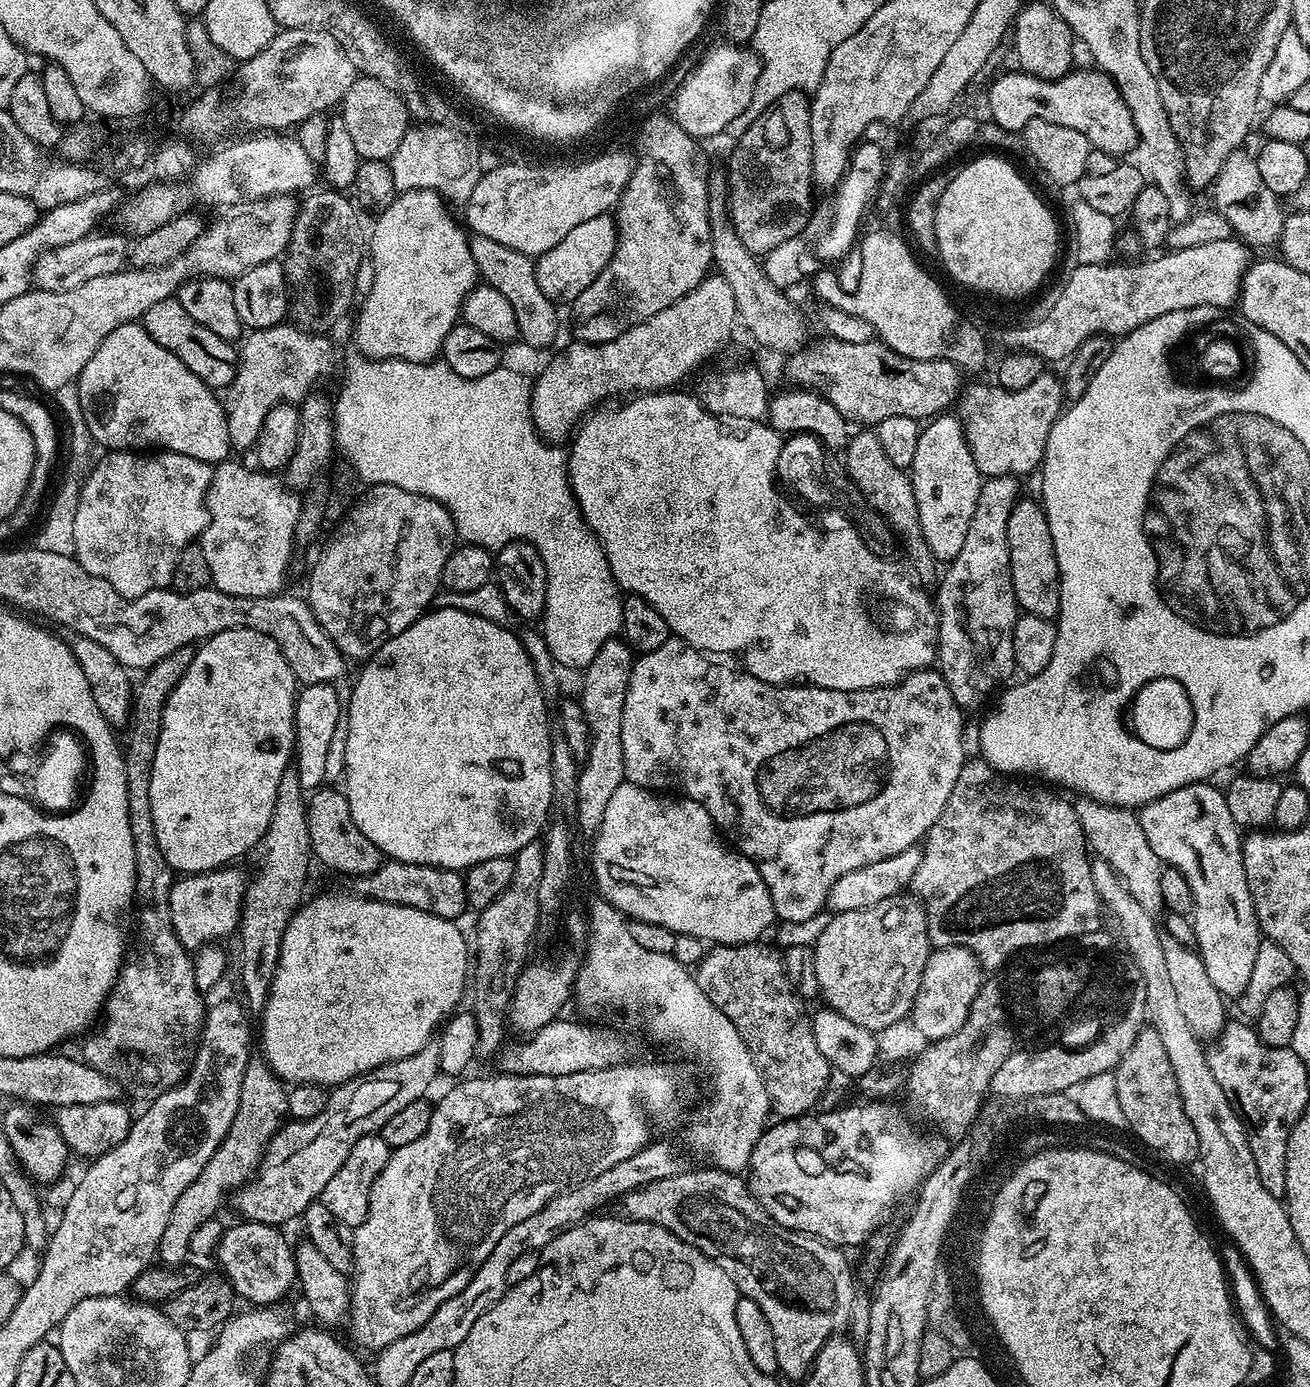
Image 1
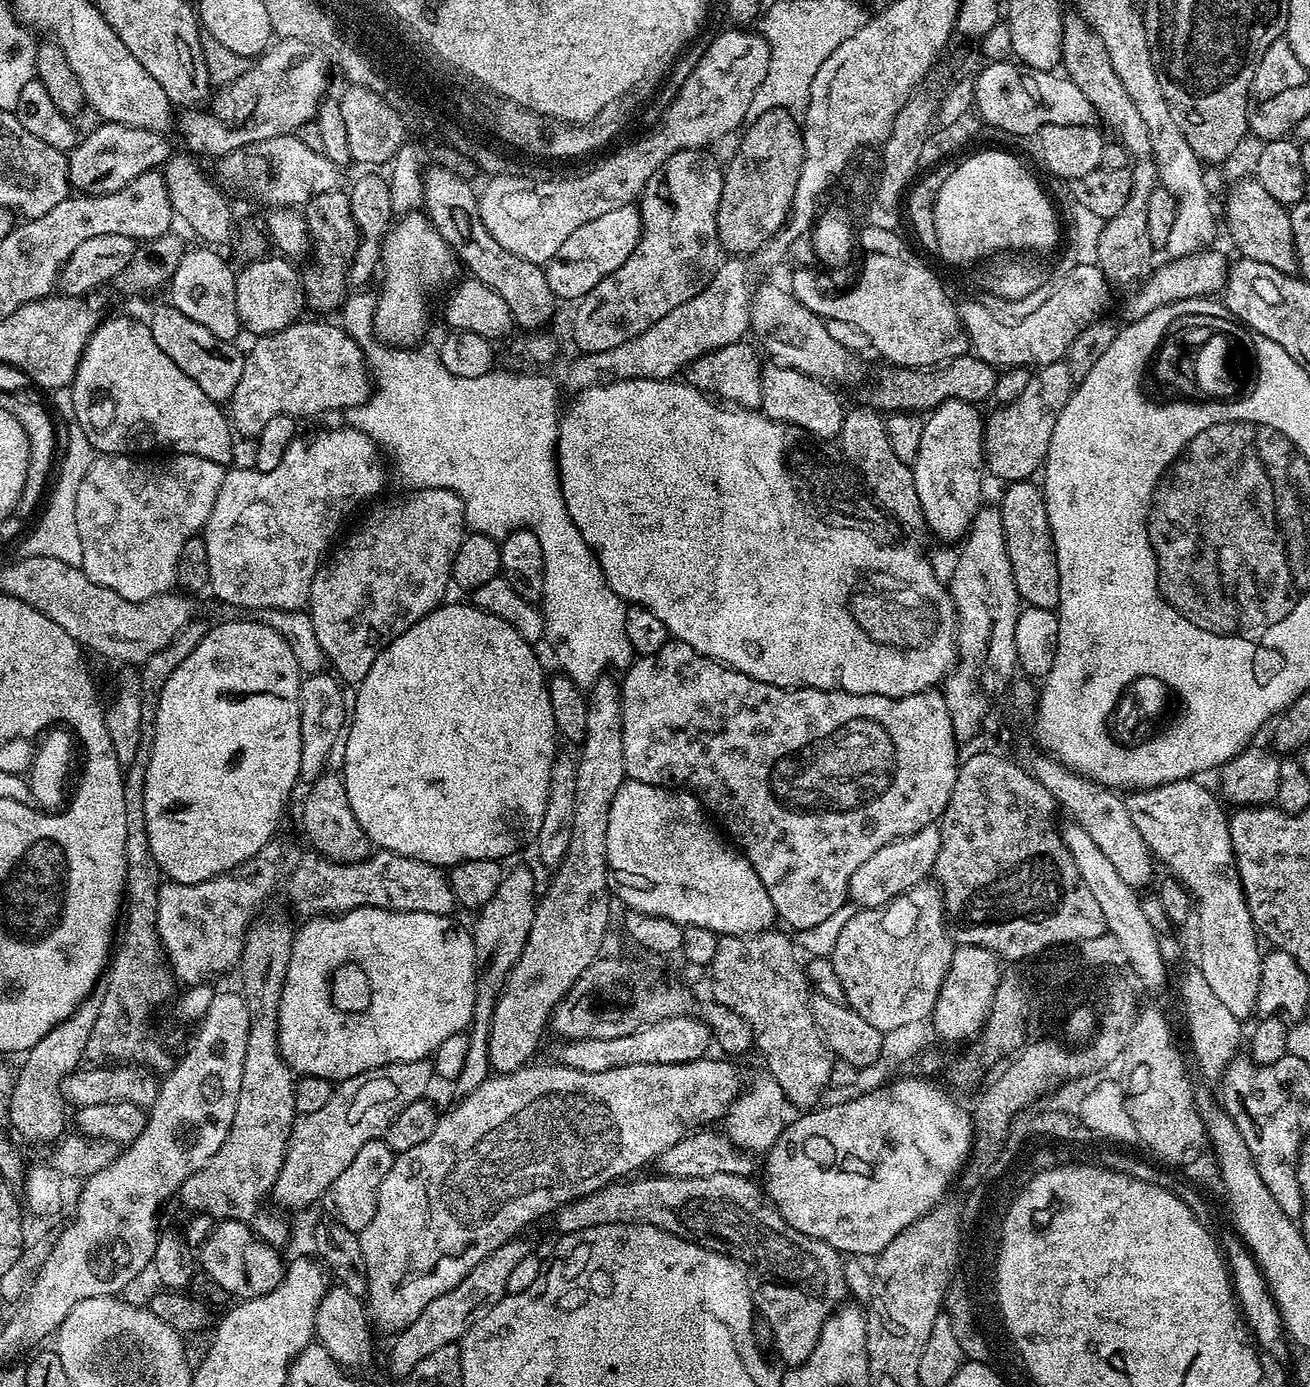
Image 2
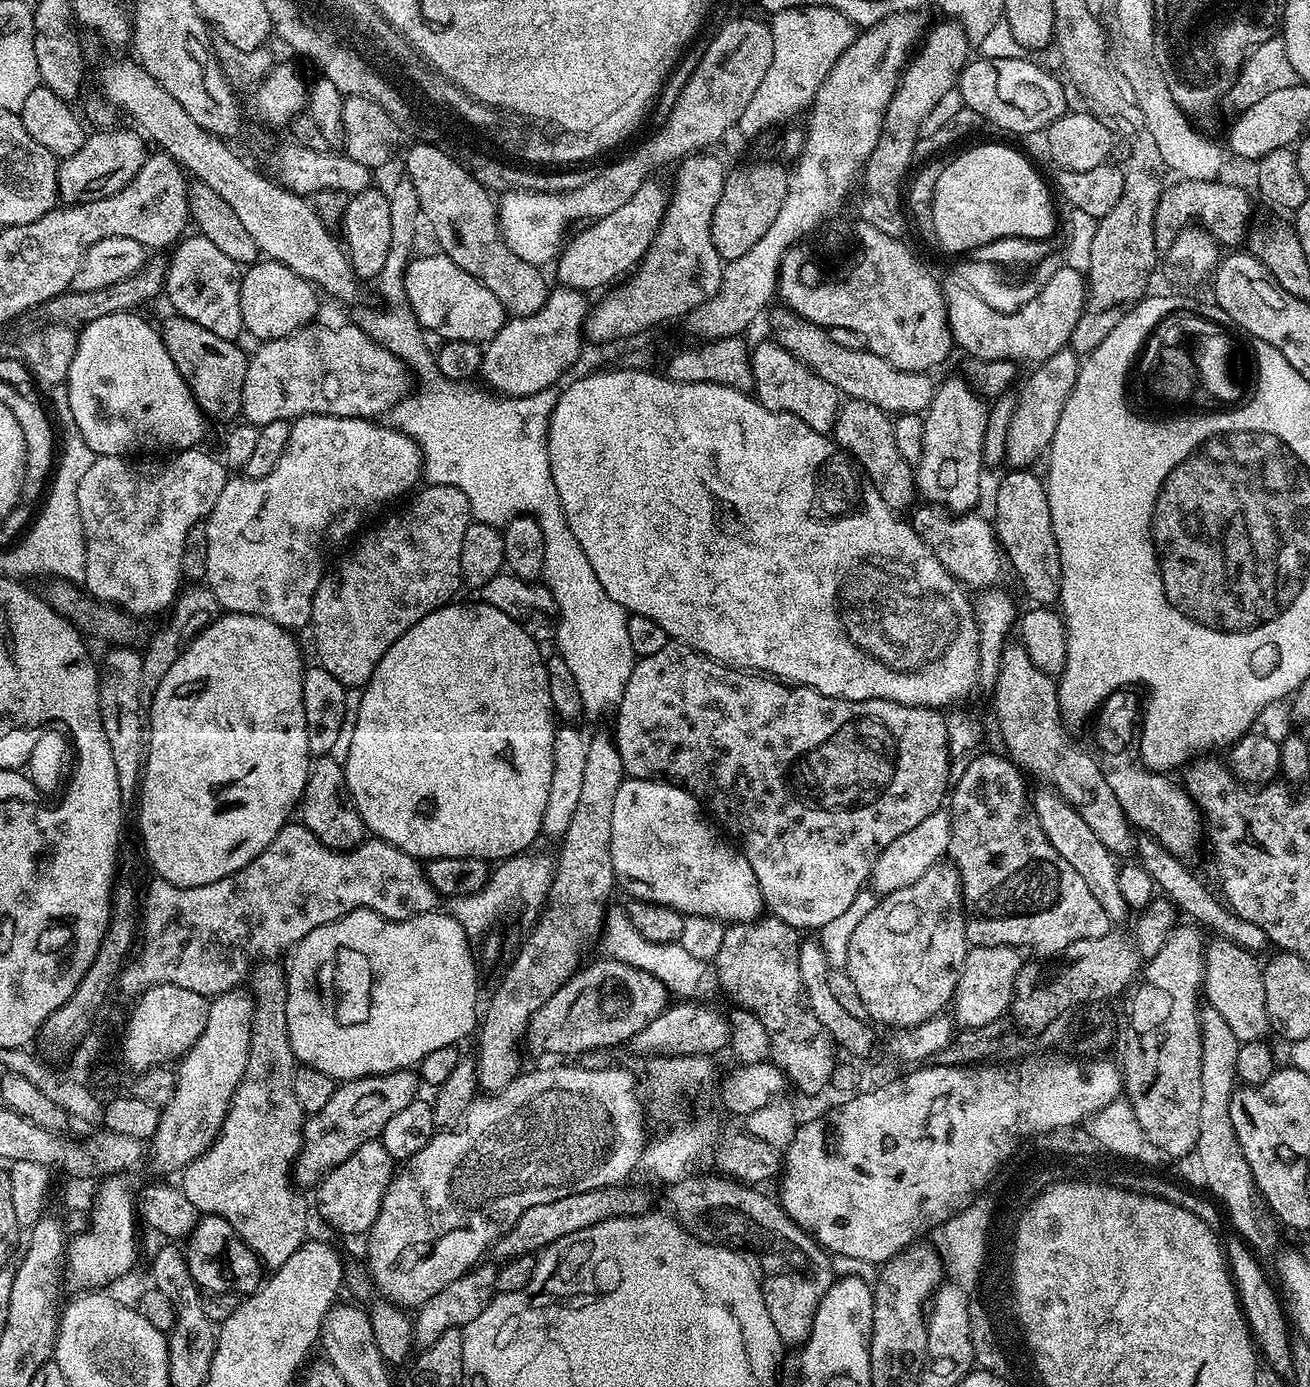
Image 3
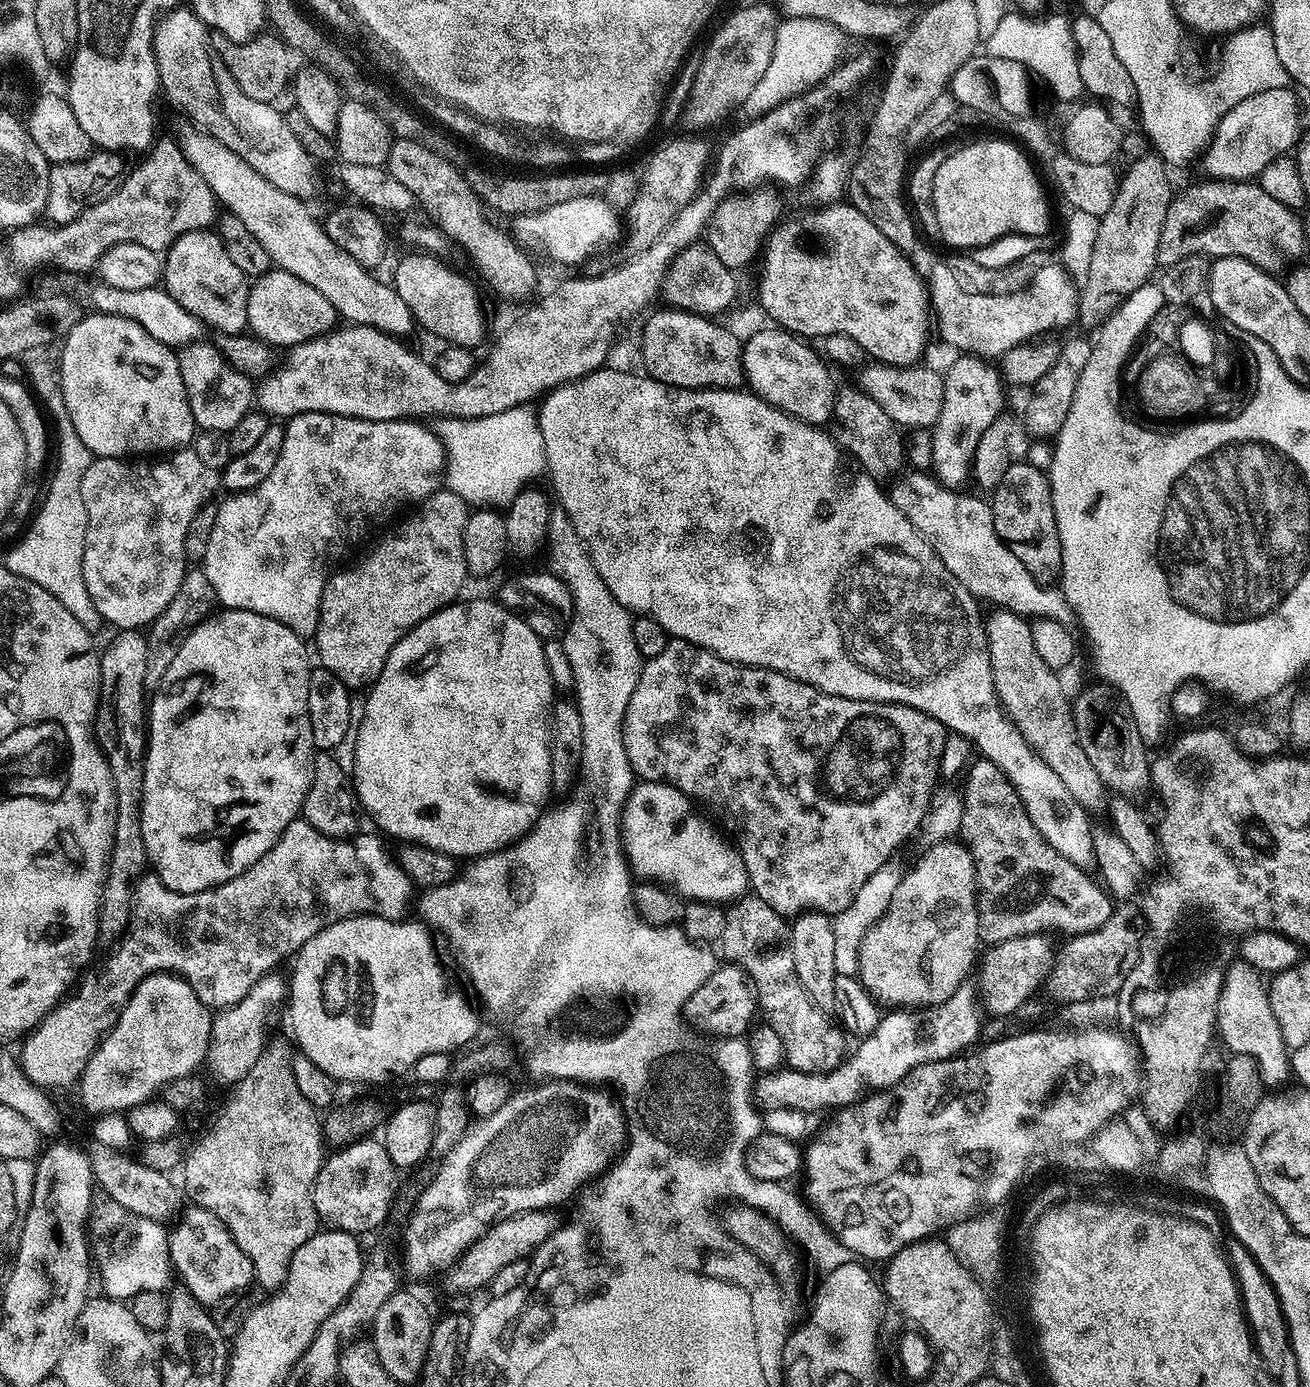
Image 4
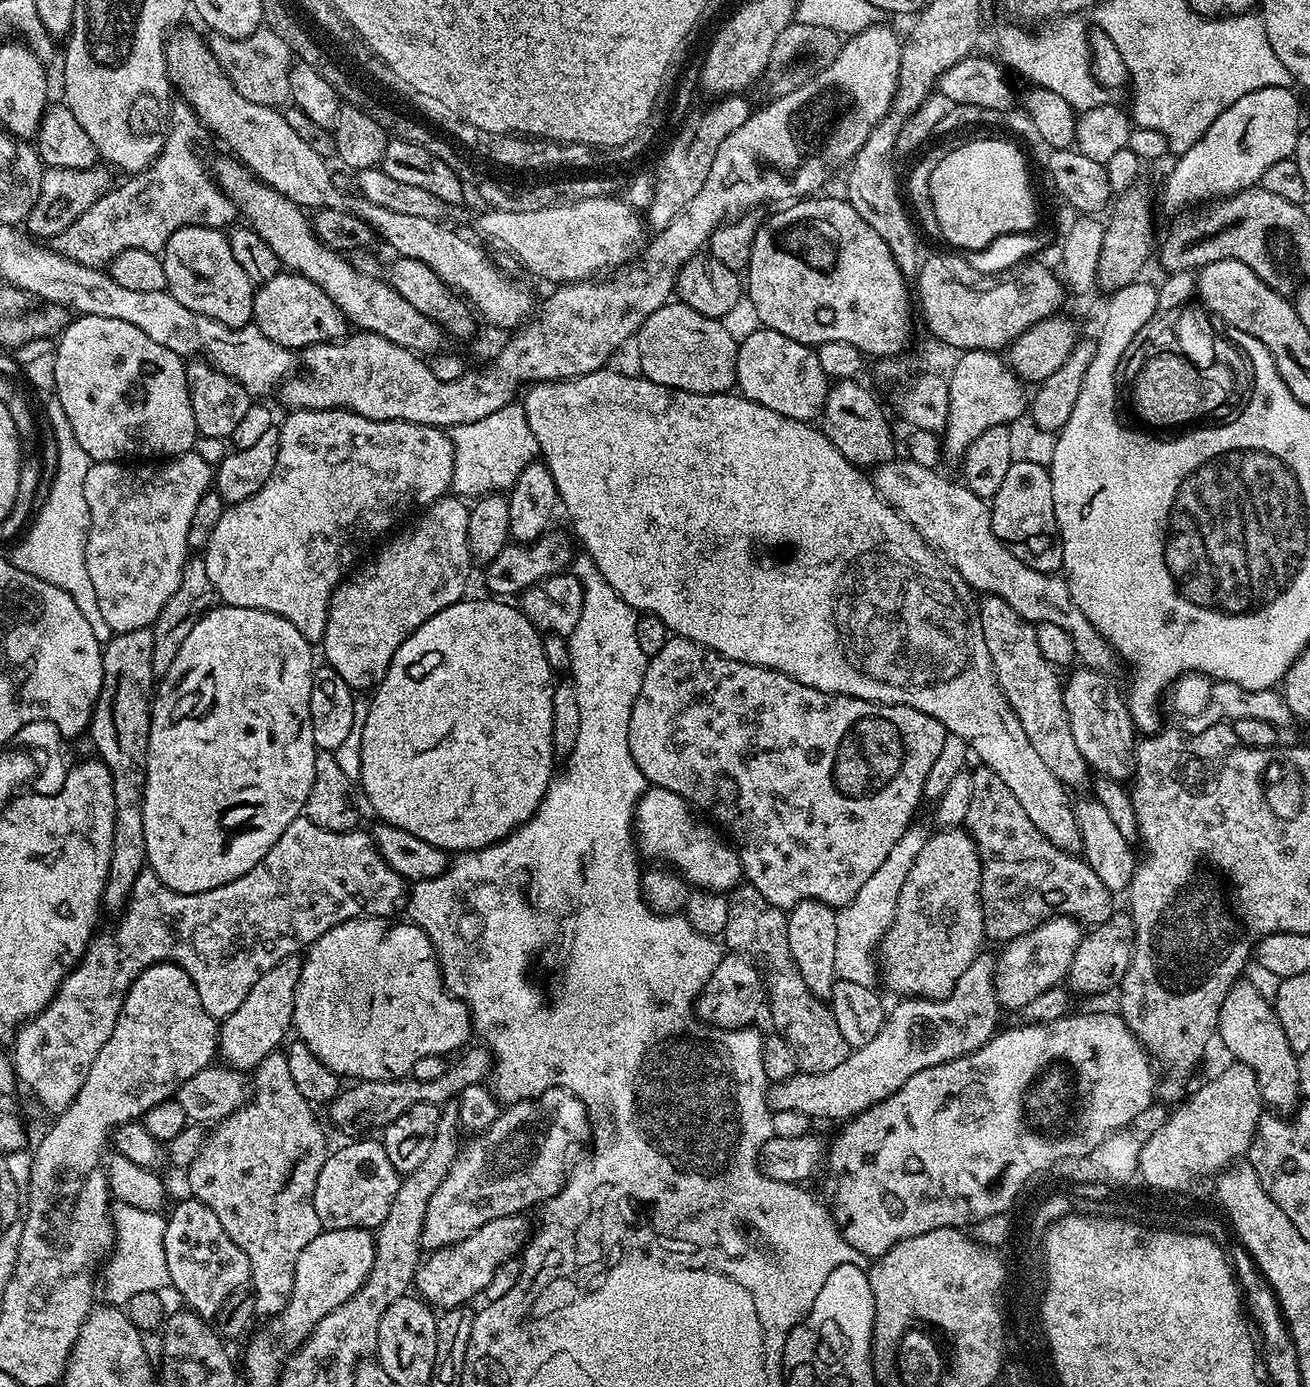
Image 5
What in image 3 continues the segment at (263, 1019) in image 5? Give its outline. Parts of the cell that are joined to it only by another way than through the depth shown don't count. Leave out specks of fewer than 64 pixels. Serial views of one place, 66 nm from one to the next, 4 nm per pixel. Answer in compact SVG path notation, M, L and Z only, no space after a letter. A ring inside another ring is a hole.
M248 990L224 992L209 1003L206 1030L202 1030L198 1042L189 1048L187 1055L179 1061L176 1089L170 1102L163 1105L158 1130L152 1135L150 1141L152 1164L158 1171L179 1173L187 1168L215 1142L220 1131L224 1129L224 1119L230 1110L234 1094L238 1090L238 1082L242 1082L242 1074L246 1070L246 1062L250 1054L252 1005L252 994Z

